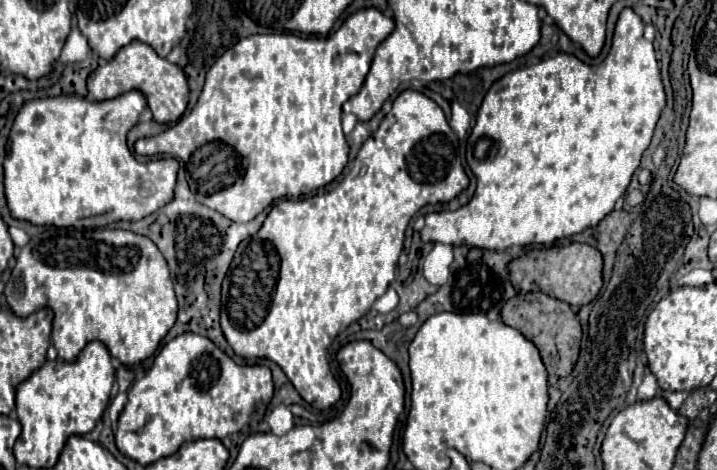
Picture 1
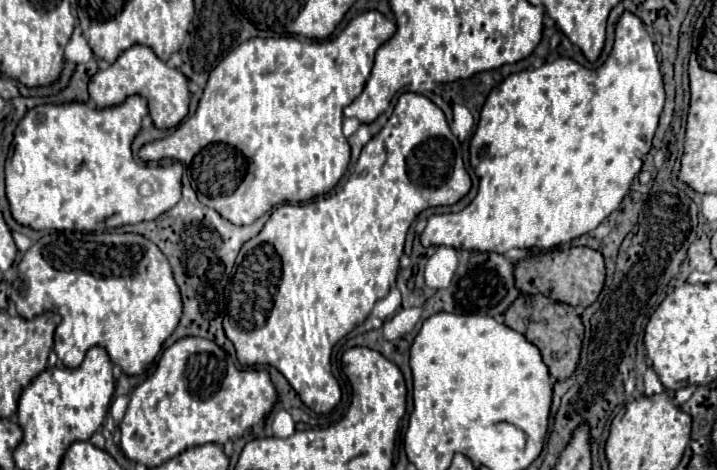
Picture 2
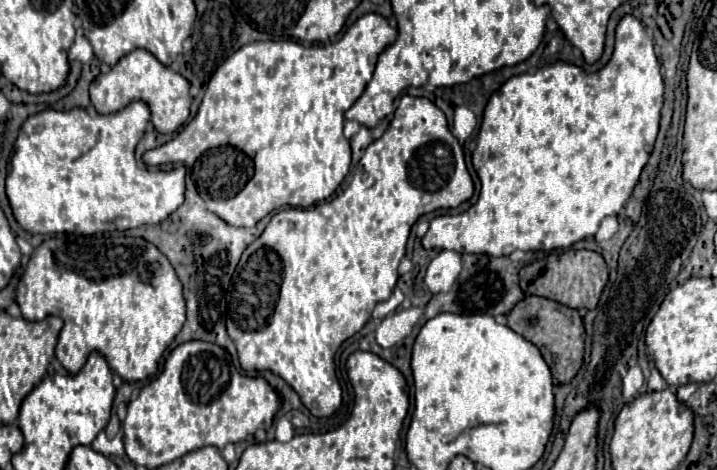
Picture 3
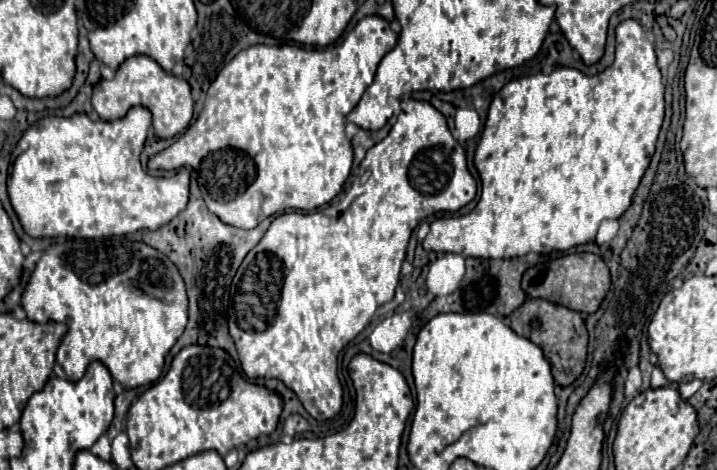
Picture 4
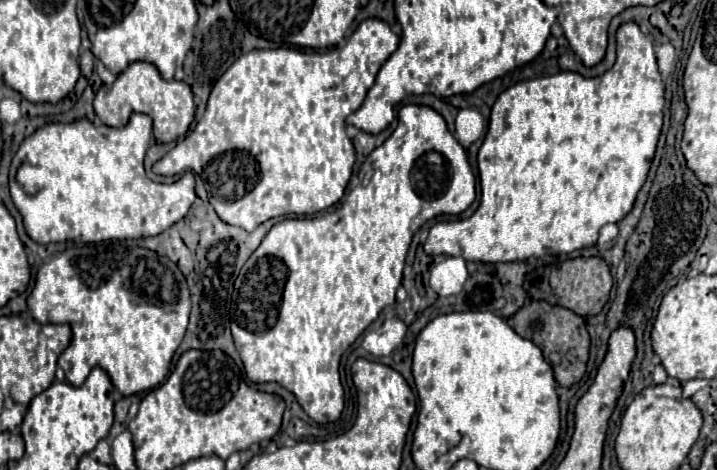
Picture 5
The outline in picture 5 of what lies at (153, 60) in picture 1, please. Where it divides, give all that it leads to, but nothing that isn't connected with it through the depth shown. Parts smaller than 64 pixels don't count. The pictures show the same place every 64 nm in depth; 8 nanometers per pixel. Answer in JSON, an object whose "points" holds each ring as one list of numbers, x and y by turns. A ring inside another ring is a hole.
{"points":[[140,60,132,62,124,72,120,72,114,84,102,84,94,96,94,110,106,126,124,126,132,112,148,114,154,120,154,138,158,142,172,142,184,136,194,120,194,100,190,86,178,80,164,80,154,64]]}

